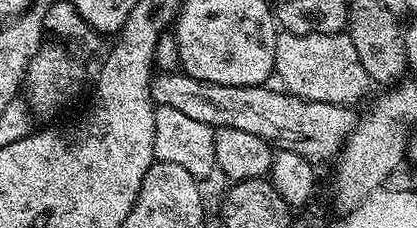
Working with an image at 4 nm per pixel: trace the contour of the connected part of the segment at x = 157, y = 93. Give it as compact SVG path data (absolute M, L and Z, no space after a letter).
M159 72L151 79L151 100L156 107L177 108L190 119L212 128L224 126L238 128L241 132L253 132L253 136L261 136L261 140L271 143L272 147L297 152L297 156L305 156L312 164L320 164L326 158L334 159L351 134L357 118L354 114L356 111L349 106L307 102L282 89L271 88L267 84L213 84L182 72Z

